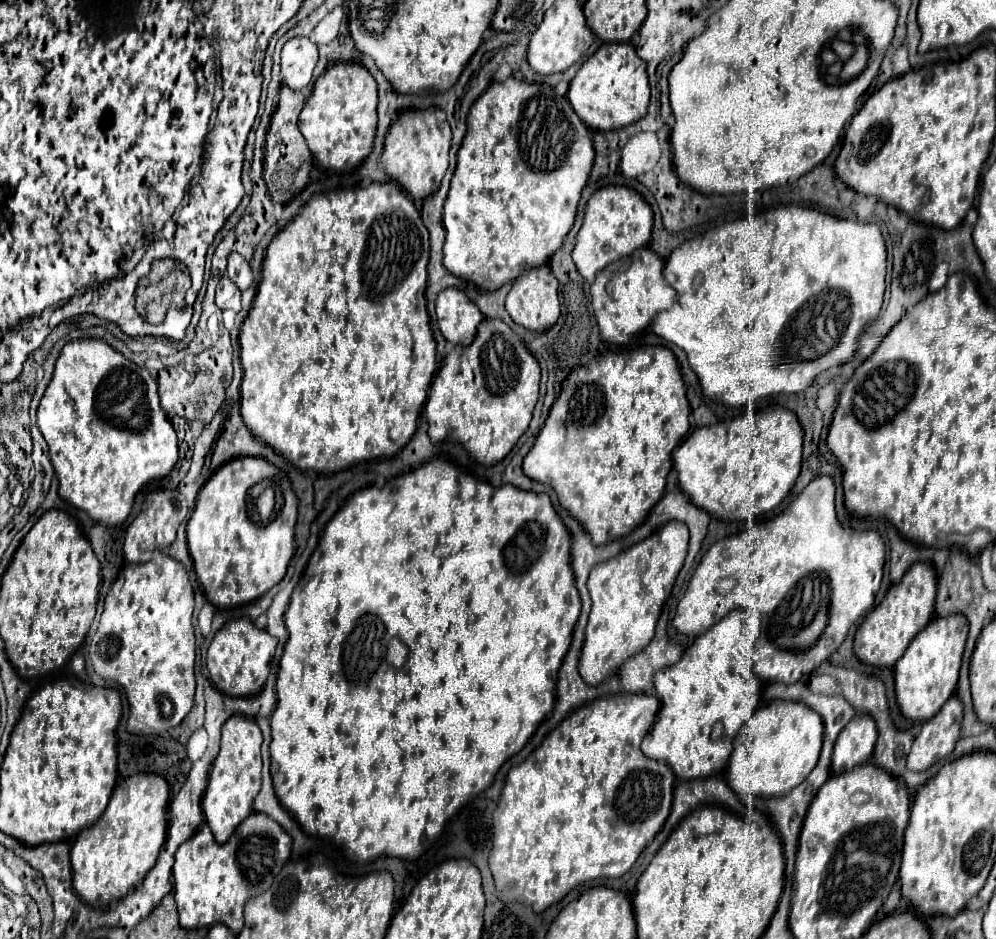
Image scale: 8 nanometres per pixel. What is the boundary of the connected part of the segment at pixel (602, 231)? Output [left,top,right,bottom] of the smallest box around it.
[572,186,652,282]

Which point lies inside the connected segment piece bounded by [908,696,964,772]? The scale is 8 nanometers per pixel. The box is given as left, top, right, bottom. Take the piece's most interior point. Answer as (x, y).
(938, 736)

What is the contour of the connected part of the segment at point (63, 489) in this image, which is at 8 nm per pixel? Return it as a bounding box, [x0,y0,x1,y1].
[38,338,178,526]

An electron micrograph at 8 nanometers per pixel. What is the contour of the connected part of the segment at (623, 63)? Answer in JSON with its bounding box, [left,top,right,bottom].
[568,44,650,130]

